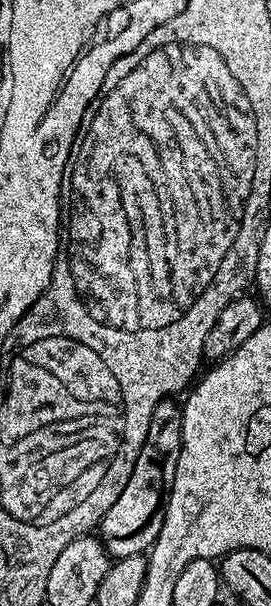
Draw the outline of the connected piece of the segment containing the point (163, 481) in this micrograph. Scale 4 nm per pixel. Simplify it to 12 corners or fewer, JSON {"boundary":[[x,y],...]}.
{"boundary":[[154,408],[133,474],[100,521],[115,559],[156,541],[176,478],[183,416]]}

